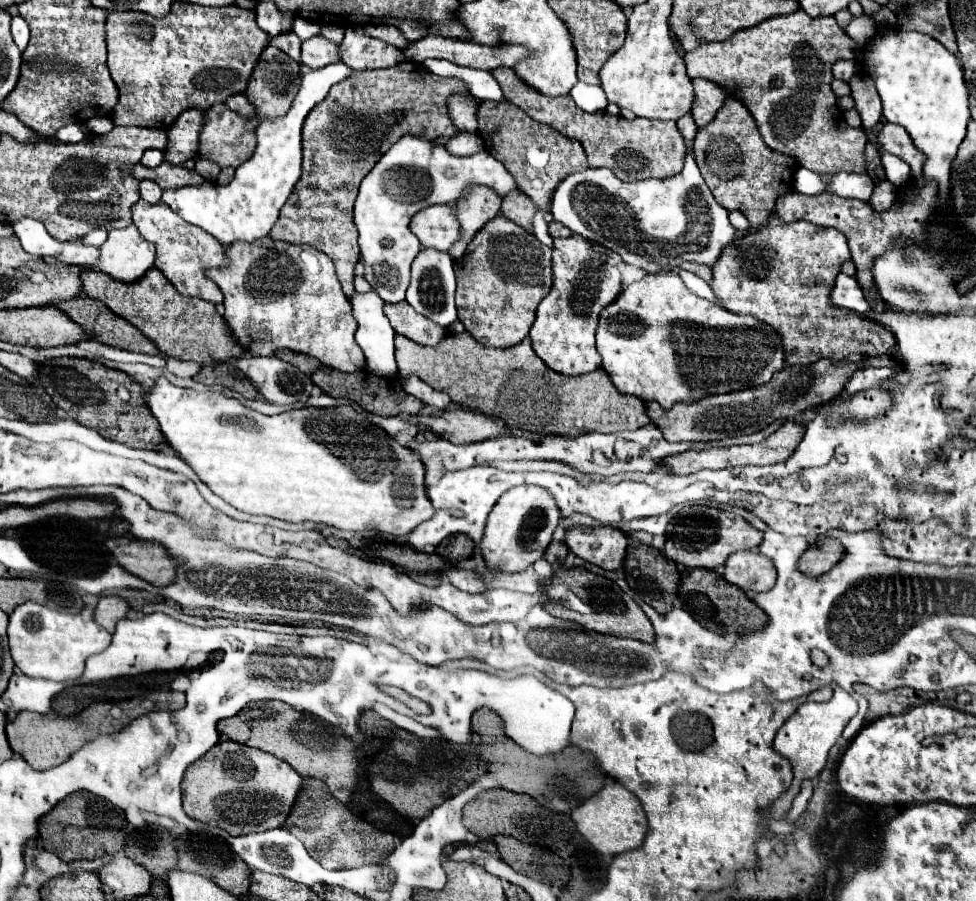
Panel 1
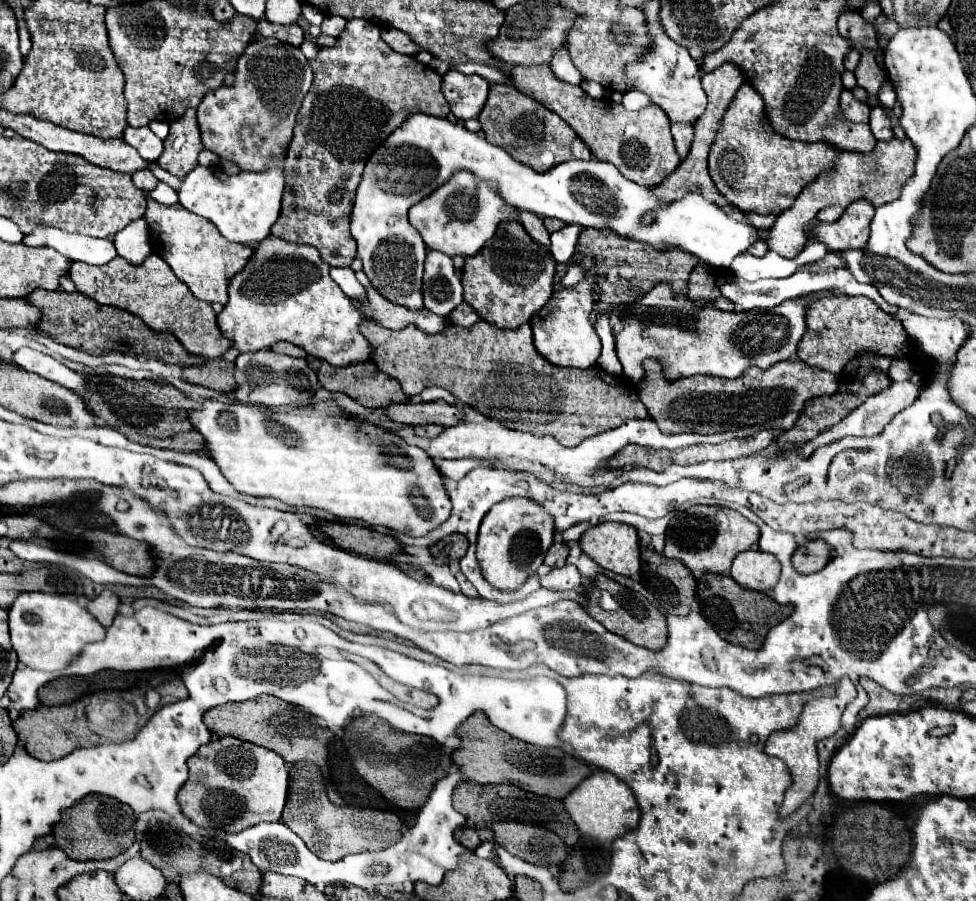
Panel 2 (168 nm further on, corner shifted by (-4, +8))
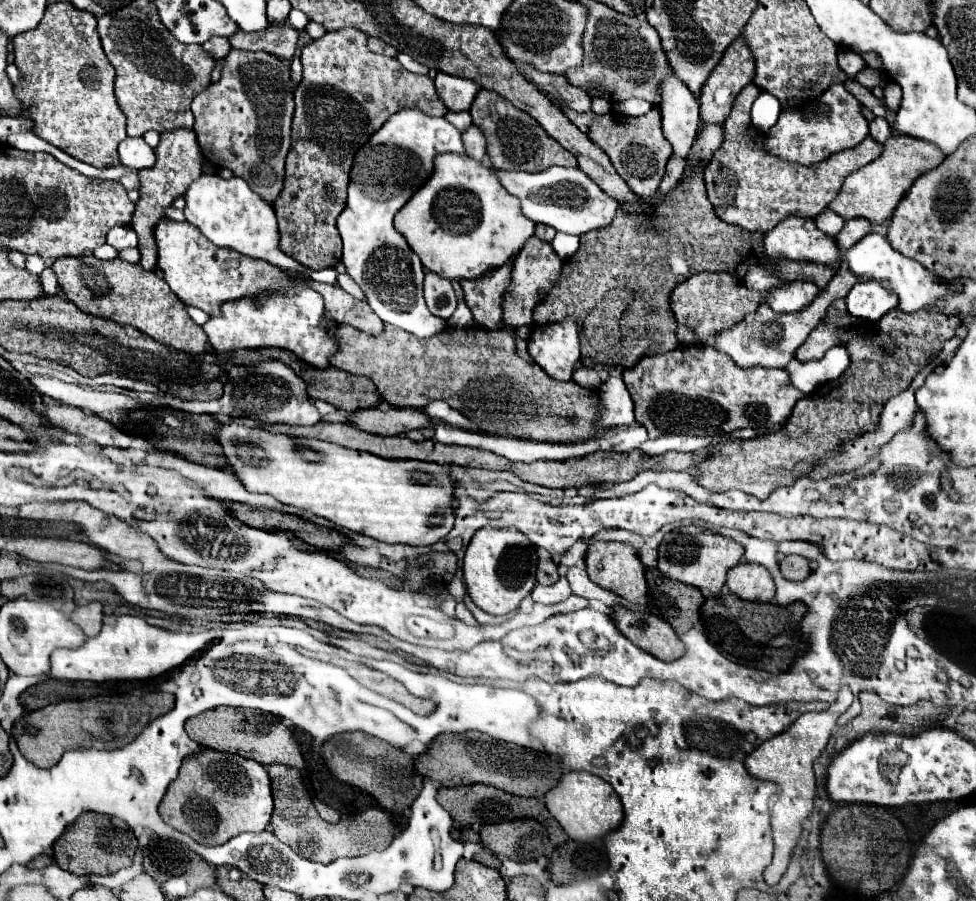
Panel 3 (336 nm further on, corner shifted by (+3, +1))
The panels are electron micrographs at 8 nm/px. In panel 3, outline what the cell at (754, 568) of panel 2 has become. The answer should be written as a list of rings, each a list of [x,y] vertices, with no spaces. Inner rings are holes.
[[[738,564],[728,572],[726,586],[732,594],[748,602],[770,602],[774,598],[774,580],[770,572],[758,564]]]

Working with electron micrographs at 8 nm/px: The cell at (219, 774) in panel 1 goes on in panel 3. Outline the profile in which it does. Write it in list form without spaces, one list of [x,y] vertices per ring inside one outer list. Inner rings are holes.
[[[202,750],[182,760],[180,774],[168,786],[158,812],[166,824],[188,834],[198,844],[218,846],[242,832],[266,830],[272,808],[270,778],[262,764],[238,754]]]

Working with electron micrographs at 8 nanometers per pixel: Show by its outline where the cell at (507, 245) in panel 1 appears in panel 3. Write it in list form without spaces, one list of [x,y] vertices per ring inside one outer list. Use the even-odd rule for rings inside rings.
[[[512,262],[506,268],[498,268],[486,274],[486,280],[476,280],[470,284],[468,280],[462,282],[466,306],[474,314],[474,322],[488,330],[502,328],[502,296],[510,282]]]

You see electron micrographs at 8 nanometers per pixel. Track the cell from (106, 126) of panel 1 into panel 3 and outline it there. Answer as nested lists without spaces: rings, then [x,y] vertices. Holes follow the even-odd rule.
[[[126,138],[124,142],[120,142],[118,154],[120,154],[122,166],[132,170],[152,168],[156,160],[154,150],[144,142],[144,138]]]

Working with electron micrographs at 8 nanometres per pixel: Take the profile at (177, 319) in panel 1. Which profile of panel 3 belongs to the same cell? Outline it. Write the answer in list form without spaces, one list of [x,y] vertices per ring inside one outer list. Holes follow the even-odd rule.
[[[62,256],[56,258],[50,268],[58,276],[58,284],[66,298],[82,312],[124,326],[134,326],[136,330],[152,336],[156,342],[188,354],[208,352],[208,336],[198,324],[194,324],[178,296],[164,280],[160,280],[154,272],[144,270],[140,264],[122,262],[120,258],[98,260],[96,256]]]

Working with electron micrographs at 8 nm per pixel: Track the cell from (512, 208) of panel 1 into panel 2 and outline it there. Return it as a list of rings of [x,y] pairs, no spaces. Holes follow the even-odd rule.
[[[519,211],[519,219],[521,219],[521,225],[529,231],[529,235],[539,241],[541,245],[549,247],[549,231],[545,229],[541,217],[537,217],[535,213],[531,211]]]

